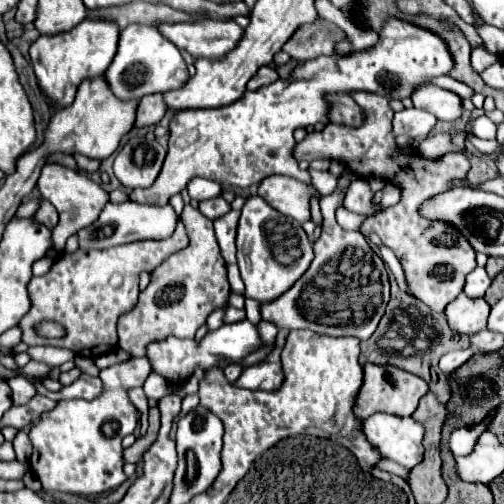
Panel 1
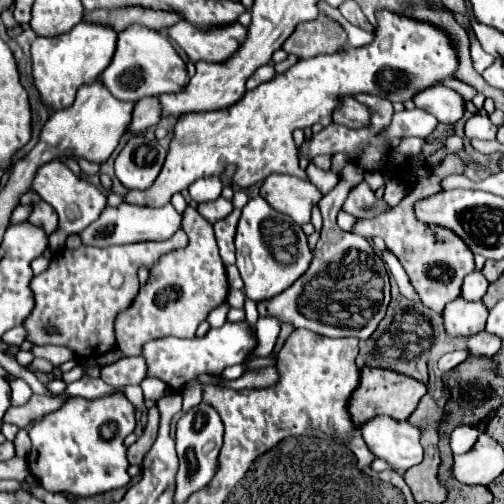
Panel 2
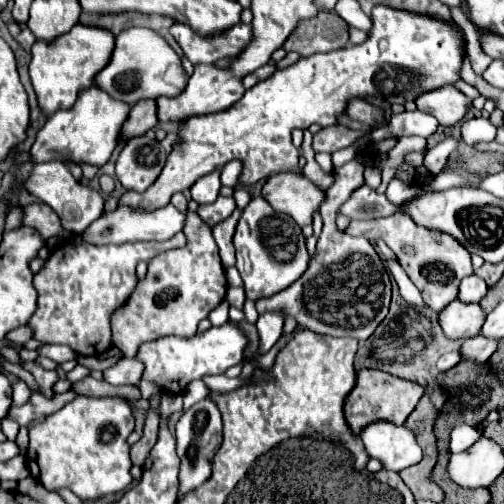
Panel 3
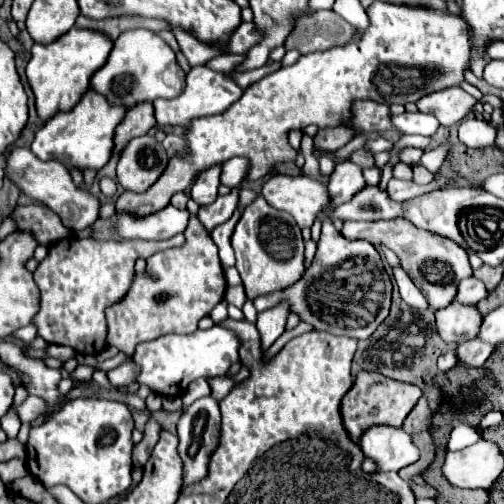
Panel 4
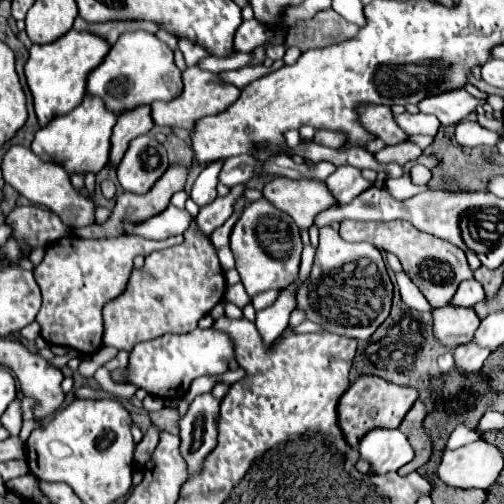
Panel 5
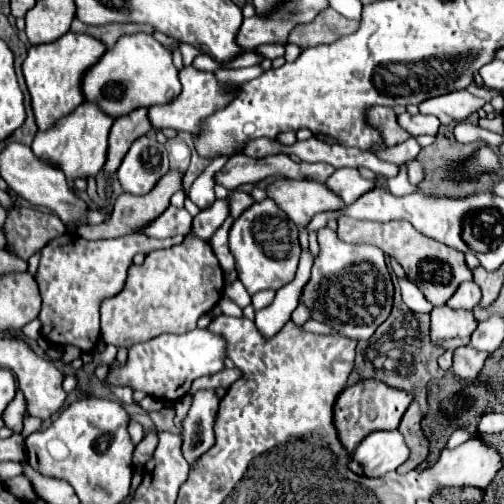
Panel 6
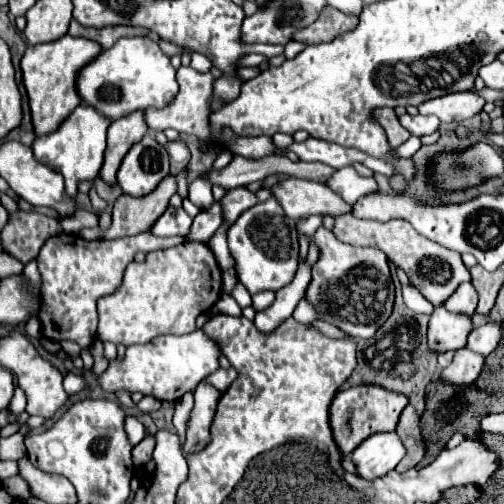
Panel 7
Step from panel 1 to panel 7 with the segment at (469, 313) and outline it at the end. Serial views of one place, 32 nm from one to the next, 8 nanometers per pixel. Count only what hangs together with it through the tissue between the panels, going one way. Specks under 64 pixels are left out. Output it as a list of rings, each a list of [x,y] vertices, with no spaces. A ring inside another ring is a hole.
[[[438,306],[428,322],[428,350],[442,354],[466,346],[466,336],[472,332],[472,320],[464,314],[452,314]]]

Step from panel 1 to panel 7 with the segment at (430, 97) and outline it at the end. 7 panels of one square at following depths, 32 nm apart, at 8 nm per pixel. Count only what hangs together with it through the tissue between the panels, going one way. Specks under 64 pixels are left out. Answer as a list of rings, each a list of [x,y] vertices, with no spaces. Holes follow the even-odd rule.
[[[454,92],[420,104],[420,114],[434,114],[440,122],[462,122],[482,112],[486,100],[476,92]]]

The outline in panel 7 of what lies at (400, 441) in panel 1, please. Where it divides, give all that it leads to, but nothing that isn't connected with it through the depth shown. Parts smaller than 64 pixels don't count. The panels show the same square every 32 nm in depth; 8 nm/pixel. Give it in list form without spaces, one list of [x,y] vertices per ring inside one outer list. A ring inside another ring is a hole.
[[[382,432],[366,438],[354,452],[352,462],[356,466],[356,474],[364,480],[374,480],[390,470],[404,458],[406,448],[402,446],[396,432]]]

